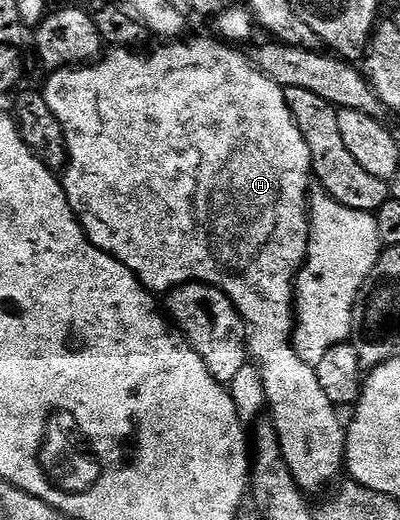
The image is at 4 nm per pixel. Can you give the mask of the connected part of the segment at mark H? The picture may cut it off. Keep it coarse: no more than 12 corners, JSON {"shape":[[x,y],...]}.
{"shape":[[236,46],[52,72],[65,195],[251,334],[312,493],[346,424],[294,343],[315,160]]}

